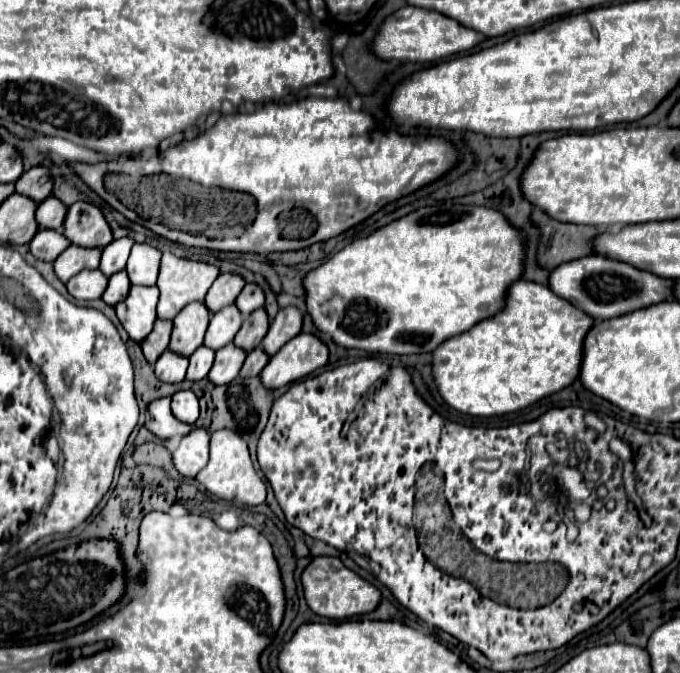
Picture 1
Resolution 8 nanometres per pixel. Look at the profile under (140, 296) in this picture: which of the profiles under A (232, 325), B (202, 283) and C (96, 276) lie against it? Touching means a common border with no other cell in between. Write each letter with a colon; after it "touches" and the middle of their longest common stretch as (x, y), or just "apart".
A: apart
B: touches (157, 300)
C: apart

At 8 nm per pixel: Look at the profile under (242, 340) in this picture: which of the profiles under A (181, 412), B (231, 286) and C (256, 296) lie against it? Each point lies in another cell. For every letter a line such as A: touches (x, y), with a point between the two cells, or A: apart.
A: apart
B: apart
C: touches (253, 311)

